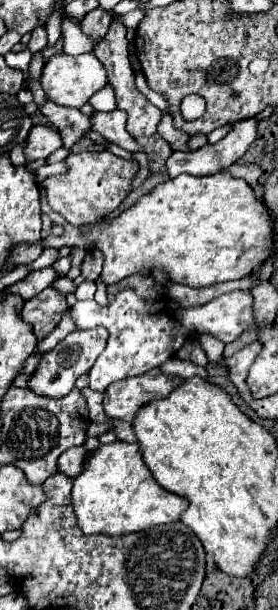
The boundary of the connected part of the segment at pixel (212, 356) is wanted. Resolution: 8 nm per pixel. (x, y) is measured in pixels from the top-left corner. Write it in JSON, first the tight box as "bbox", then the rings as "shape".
{"bbox":[200,336,224,364],"shape":[[[206,336],[200,340],[202,348],[206,350],[208,354],[208,364],[216,364],[220,358],[222,358],[222,350],[224,350],[224,344],[220,340],[214,340],[214,336]]]}

